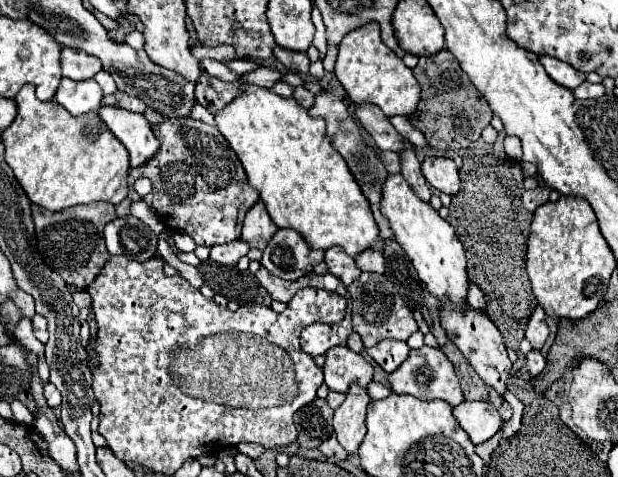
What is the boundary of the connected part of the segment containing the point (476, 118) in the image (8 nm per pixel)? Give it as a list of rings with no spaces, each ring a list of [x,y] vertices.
[[[440,50],[436,56],[422,56],[414,68],[414,76],[422,86],[422,98],[414,114],[408,116],[410,124],[424,132],[428,144],[438,150],[462,150],[480,138],[482,128],[492,120],[492,110],[486,98],[474,88],[462,72],[452,52]]]

